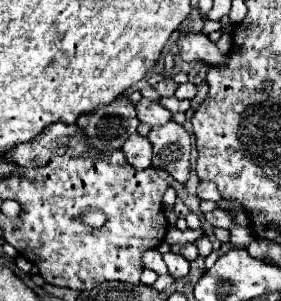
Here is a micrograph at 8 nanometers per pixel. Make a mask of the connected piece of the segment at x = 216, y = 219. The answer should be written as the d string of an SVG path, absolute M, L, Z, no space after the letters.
M211 210L205 214L205 220L211 224L211 226L219 226L219 228L229 228L233 226L235 222L231 220L231 214L223 212L223 210Z

